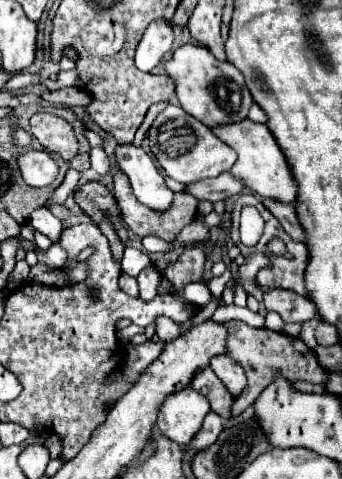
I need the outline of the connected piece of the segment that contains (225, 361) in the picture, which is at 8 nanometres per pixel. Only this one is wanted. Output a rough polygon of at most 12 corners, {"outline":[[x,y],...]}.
{"outline":[[213,356],[211,370],[231,396],[245,388],[243,368],[229,356]]}

